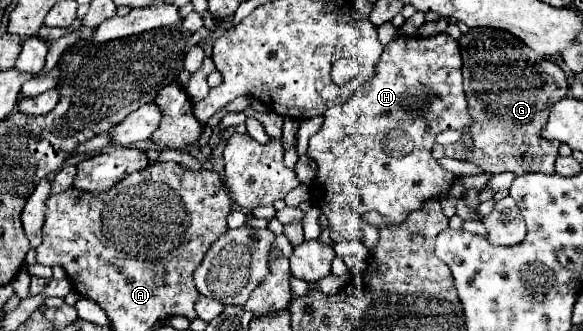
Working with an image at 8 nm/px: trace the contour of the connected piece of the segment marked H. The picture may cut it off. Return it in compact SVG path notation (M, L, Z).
M440 33L440 35L434 35L434 37L398 37L396 41L388 43L384 53L380 55L378 63L376 63L376 73L370 81L362 83L354 93L352 97L342 103L342 105L336 105L336 107L330 107L326 113L324 113L324 125L322 129L310 139L310 147L308 147L308 155L316 161L318 165L318 173L316 173L316 179L312 181L312 201L320 207L320 211L326 215L326 219L330 221L330 237L334 243L340 243L340 241L352 241L352 239L358 239L362 235L362 225L360 225L360 219L366 211L378 211L382 213L386 219L394 221L394 223L402 223L412 211L420 209L426 201L434 199L436 195L440 195L440 191L444 189L450 189L450 185L454 183L454 173L450 171L444 171L440 167L440 163L432 157L432 145L436 143L436 135L446 131L446 129L466 129L472 125L472 117L468 113L468 103L466 103L466 95L464 95L464 89L462 89L462 57L460 57L460 45L456 39L452 39L448 33Z

